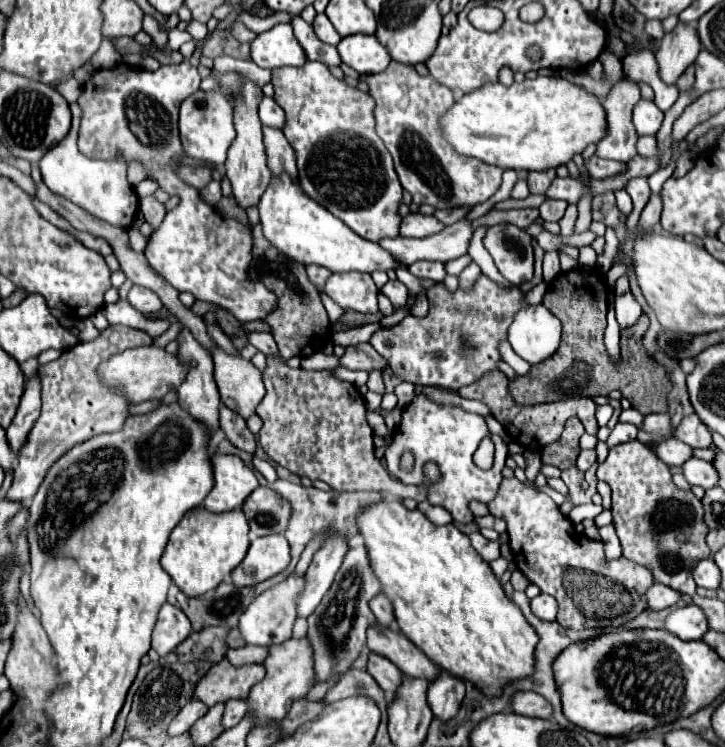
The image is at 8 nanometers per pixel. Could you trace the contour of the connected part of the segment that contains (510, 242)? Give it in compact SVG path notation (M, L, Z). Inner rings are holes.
M497 224L497 226L487 228L487 232L485 232L483 244L485 244L487 252L495 260L497 270L515 286L521 286L523 282L533 278L533 246L531 246L531 240L533 238L523 228L519 228L515 224Z

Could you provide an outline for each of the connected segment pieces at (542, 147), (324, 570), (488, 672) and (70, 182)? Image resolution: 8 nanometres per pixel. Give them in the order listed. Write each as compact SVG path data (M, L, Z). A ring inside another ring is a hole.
M539 76L535 80L513 82L511 86L503 86L501 82L487 82L481 88L465 94L457 100L441 118L441 136L453 144L453 148L485 164L499 166L503 170L545 170L567 164L575 154L581 154L587 144L599 142L605 136L605 112L595 96L589 96L583 88L563 80L563 78L547 78Z
M329 538L325 546L315 552L313 562L305 574L305 588L295 602L297 618L307 618L319 606L321 598L333 584L333 578L343 562L345 552L347 544L339 538Z
M379 500L357 512L357 528L365 540L371 568L381 582L381 592L391 600L395 620L401 632L417 644L439 668L485 688L489 696L515 678L533 672L533 650L537 646L535 630L521 610L505 596L493 570L469 544L469 538L453 524L435 526L421 510L409 512L399 500Z
M77 104L71 106L73 124L65 140L61 140L55 148L51 148L41 160L41 176L51 192L71 200L73 204L85 208L89 214L121 228L129 228L135 222L135 214L139 212L139 198L131 184L127 182L127 162L123 156L115 156L111 160L93 160L79 152L77 148L77 130L81 120L81 108Z

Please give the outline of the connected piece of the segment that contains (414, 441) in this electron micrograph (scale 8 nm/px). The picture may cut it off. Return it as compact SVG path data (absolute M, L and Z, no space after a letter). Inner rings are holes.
M417 394L411 400L411 404L403 408L403 418L401 418L401 424L395 428L393 444L385 452L389 472L395 474L403 484L413 484L413 486L425 484L423 466L427 462L433 462L439 466L441 476L439 476L439 480L435 480L427 486L427 500L431 504L447 508L451 512L455 524L471 524L475 520L475 516L469 508L471 500L485 502L485 504L489 504L489 500L493 500L493 496L497 494L497 488L503 480L501 468L505 466L505 458L507 458L507 444L503 442L501 436L489 432L483 416L471 414L471 412L465 412L465 410L453 408L453 406L439 406L439 404L431 402L429 398L425 398L423 394ZM487 436L495 444L495 464L491 470L481 470L473 464L473 454L479 448L481 440ZM405 450L411 450L415 456L413 472L403 472L399 468L399 456Z

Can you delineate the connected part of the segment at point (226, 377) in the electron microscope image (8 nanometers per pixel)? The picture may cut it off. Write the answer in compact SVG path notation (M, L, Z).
M213 348L213 360L221 402L243 418L255 414L257 404L265 396L261 372L249 360L227 354L221 348Z

